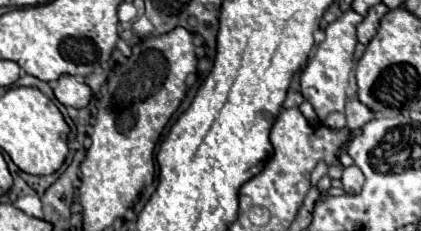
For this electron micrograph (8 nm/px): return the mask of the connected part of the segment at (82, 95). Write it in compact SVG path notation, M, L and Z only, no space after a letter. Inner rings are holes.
M68 74L60 76L56 86L52 84L52 90L54 90L54 96L58 98L58 102L64 106L84 108L90 100L90 88L82 80L68 76Z

